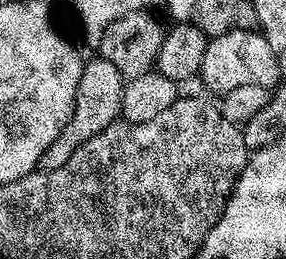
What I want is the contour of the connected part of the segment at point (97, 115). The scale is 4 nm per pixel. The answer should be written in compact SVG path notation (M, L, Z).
M93 56L92 59L89 57L85 61L82 76L78 80L74 112L70 116L70 120L66 120L66 128L62 128L62 132L58 132L54 144L50 144L50 148L46 148L46 152L42 152L39 169L62 168L62 164L66 164L66 160L70 160L70 156L74 156L76 149L82 144L86 144L86 140L98 136L98 132L102 132L110 123L117 121L121 117L123 108L125 83L126 80L118 72L118 68L114 68L114 64L110 64L110 60L99 56Z

